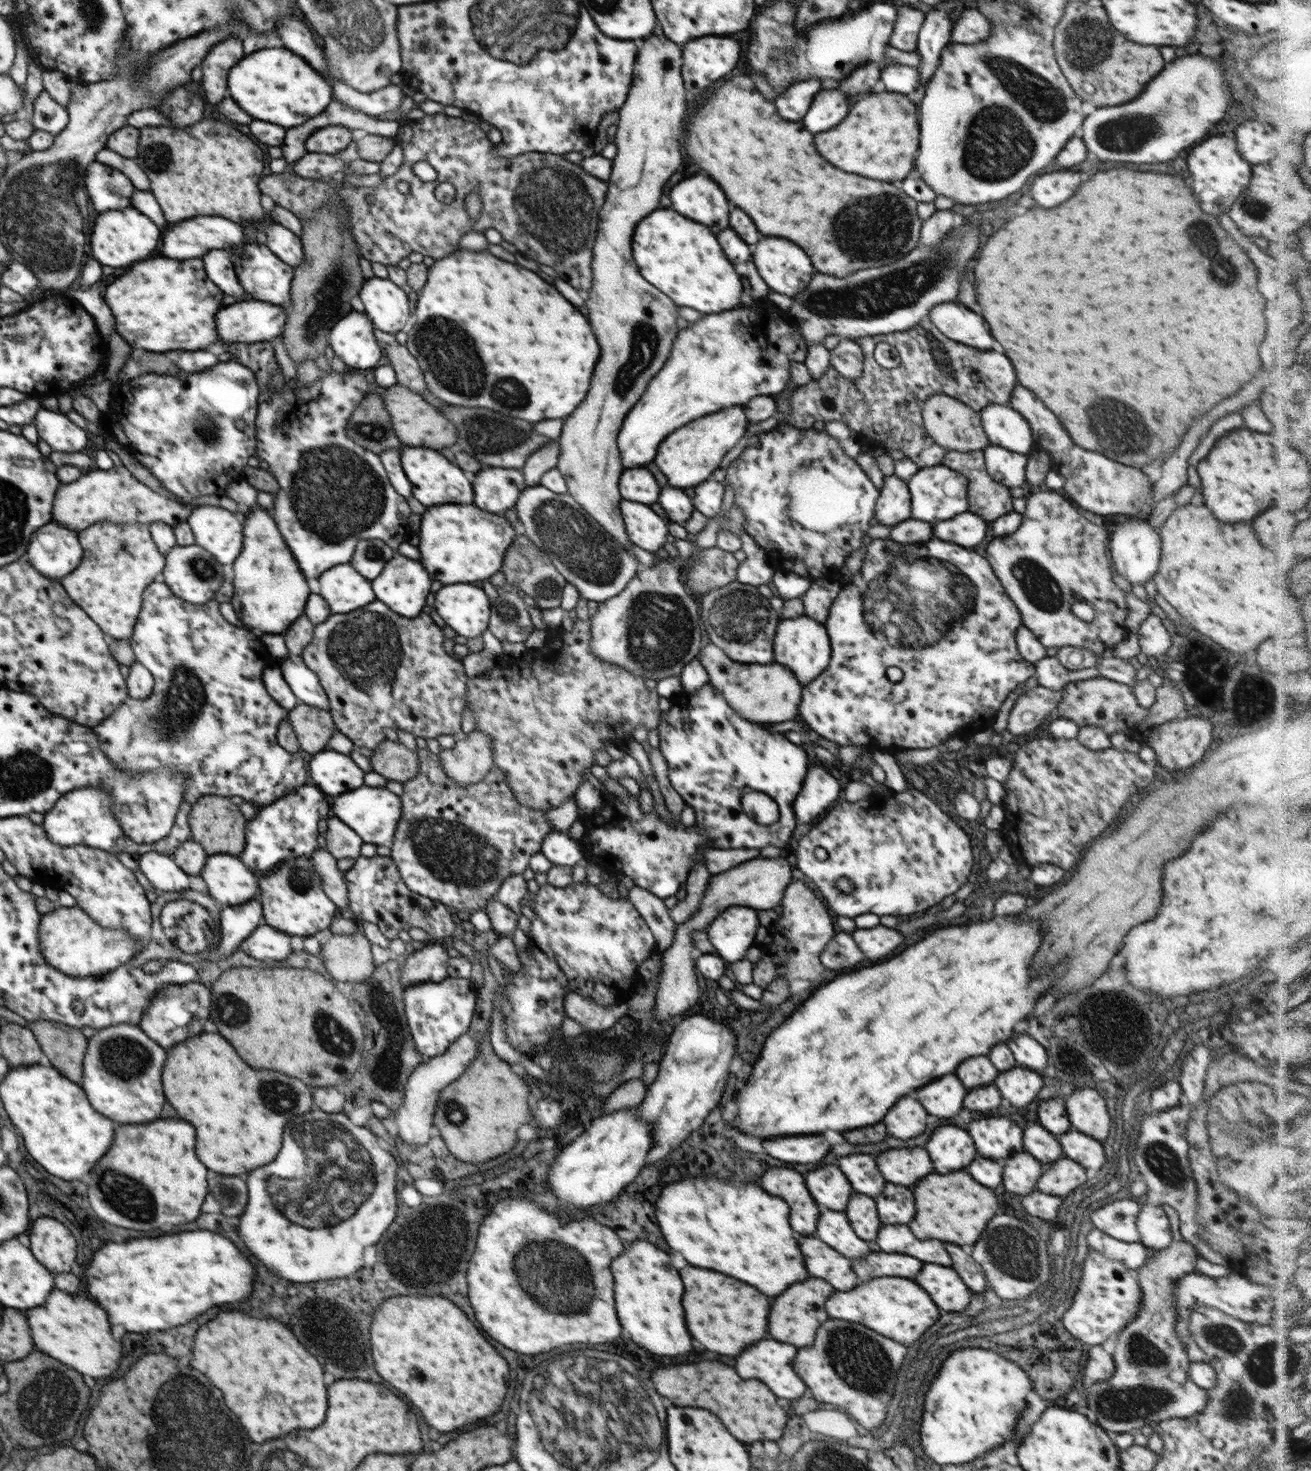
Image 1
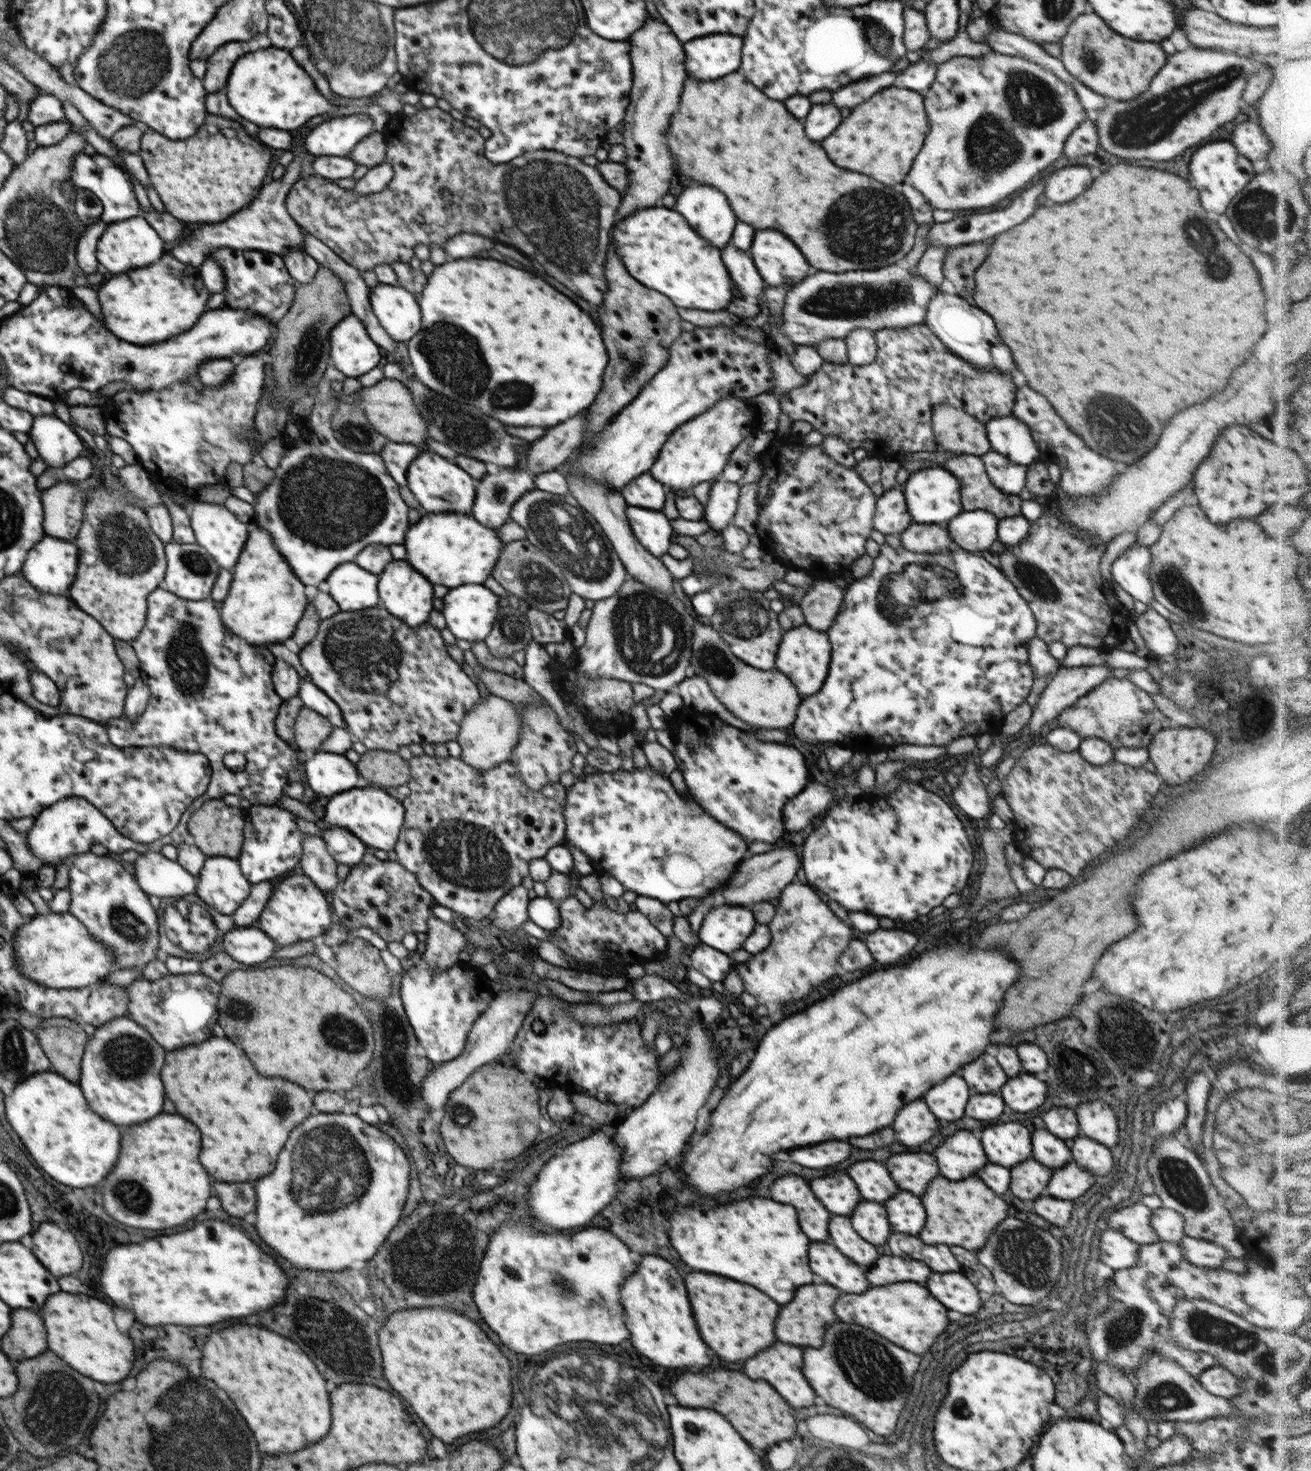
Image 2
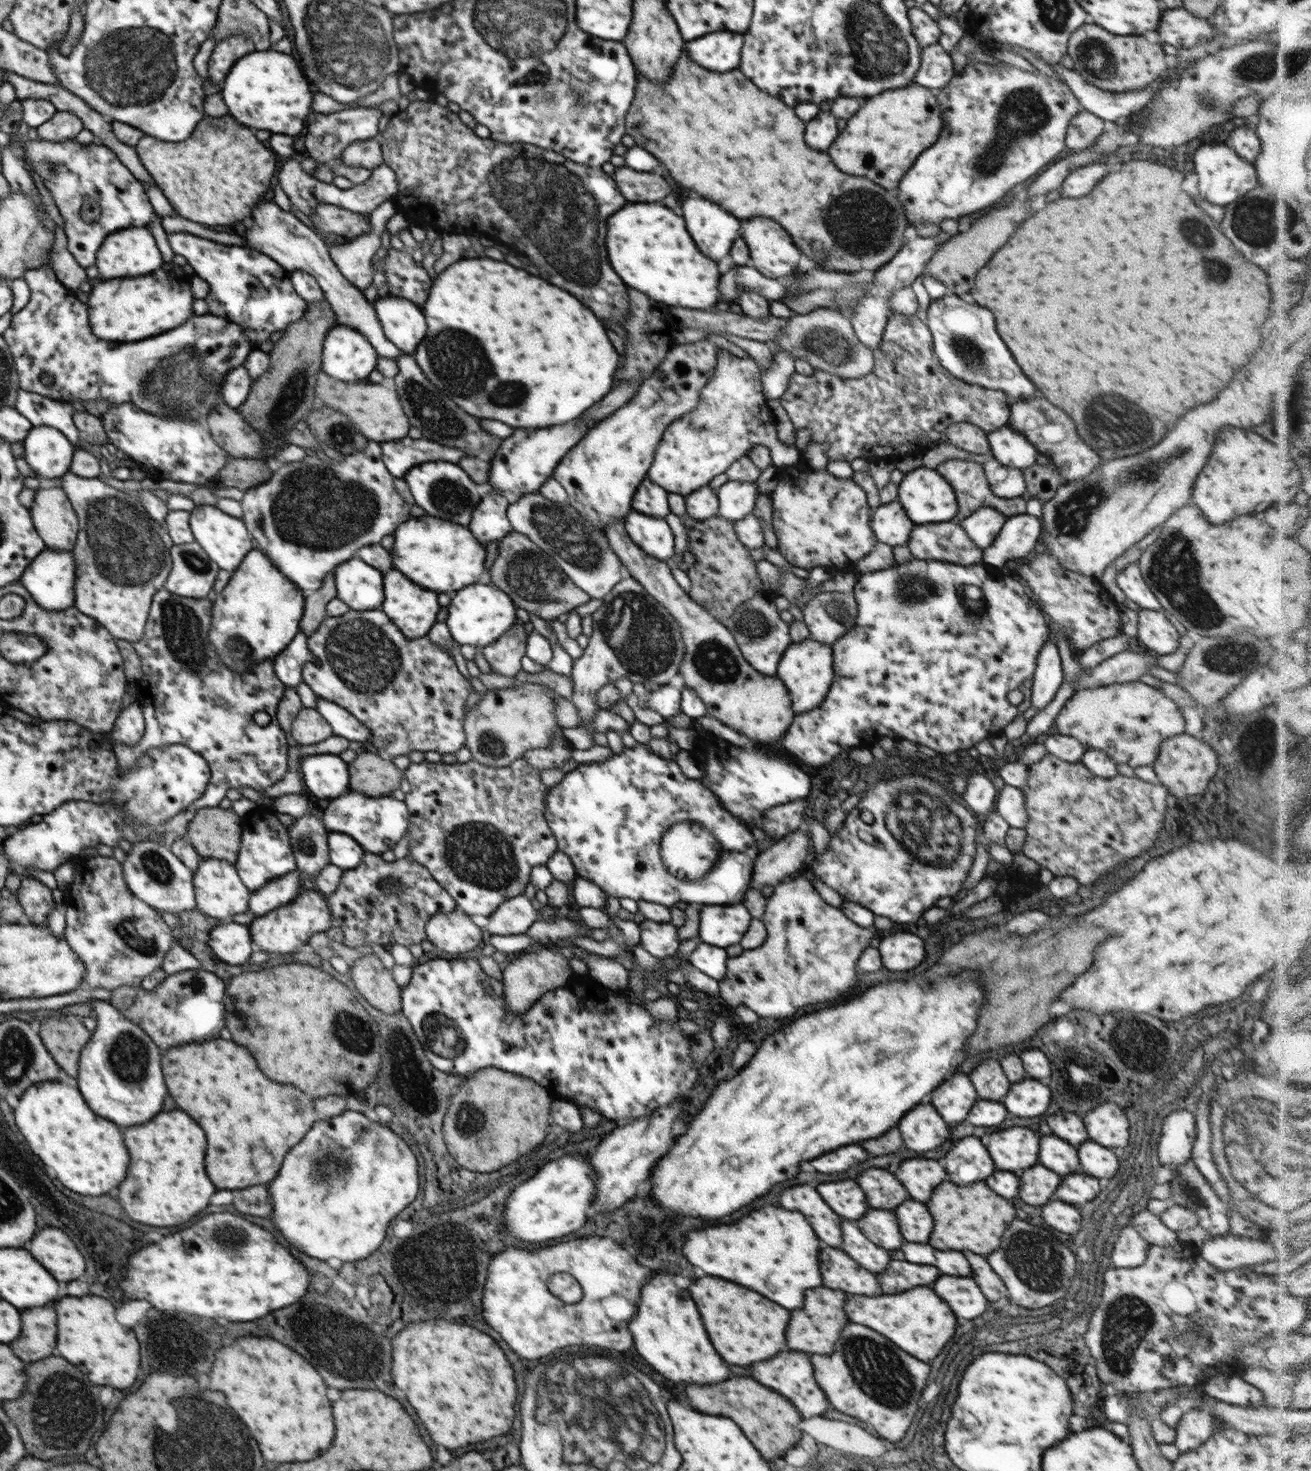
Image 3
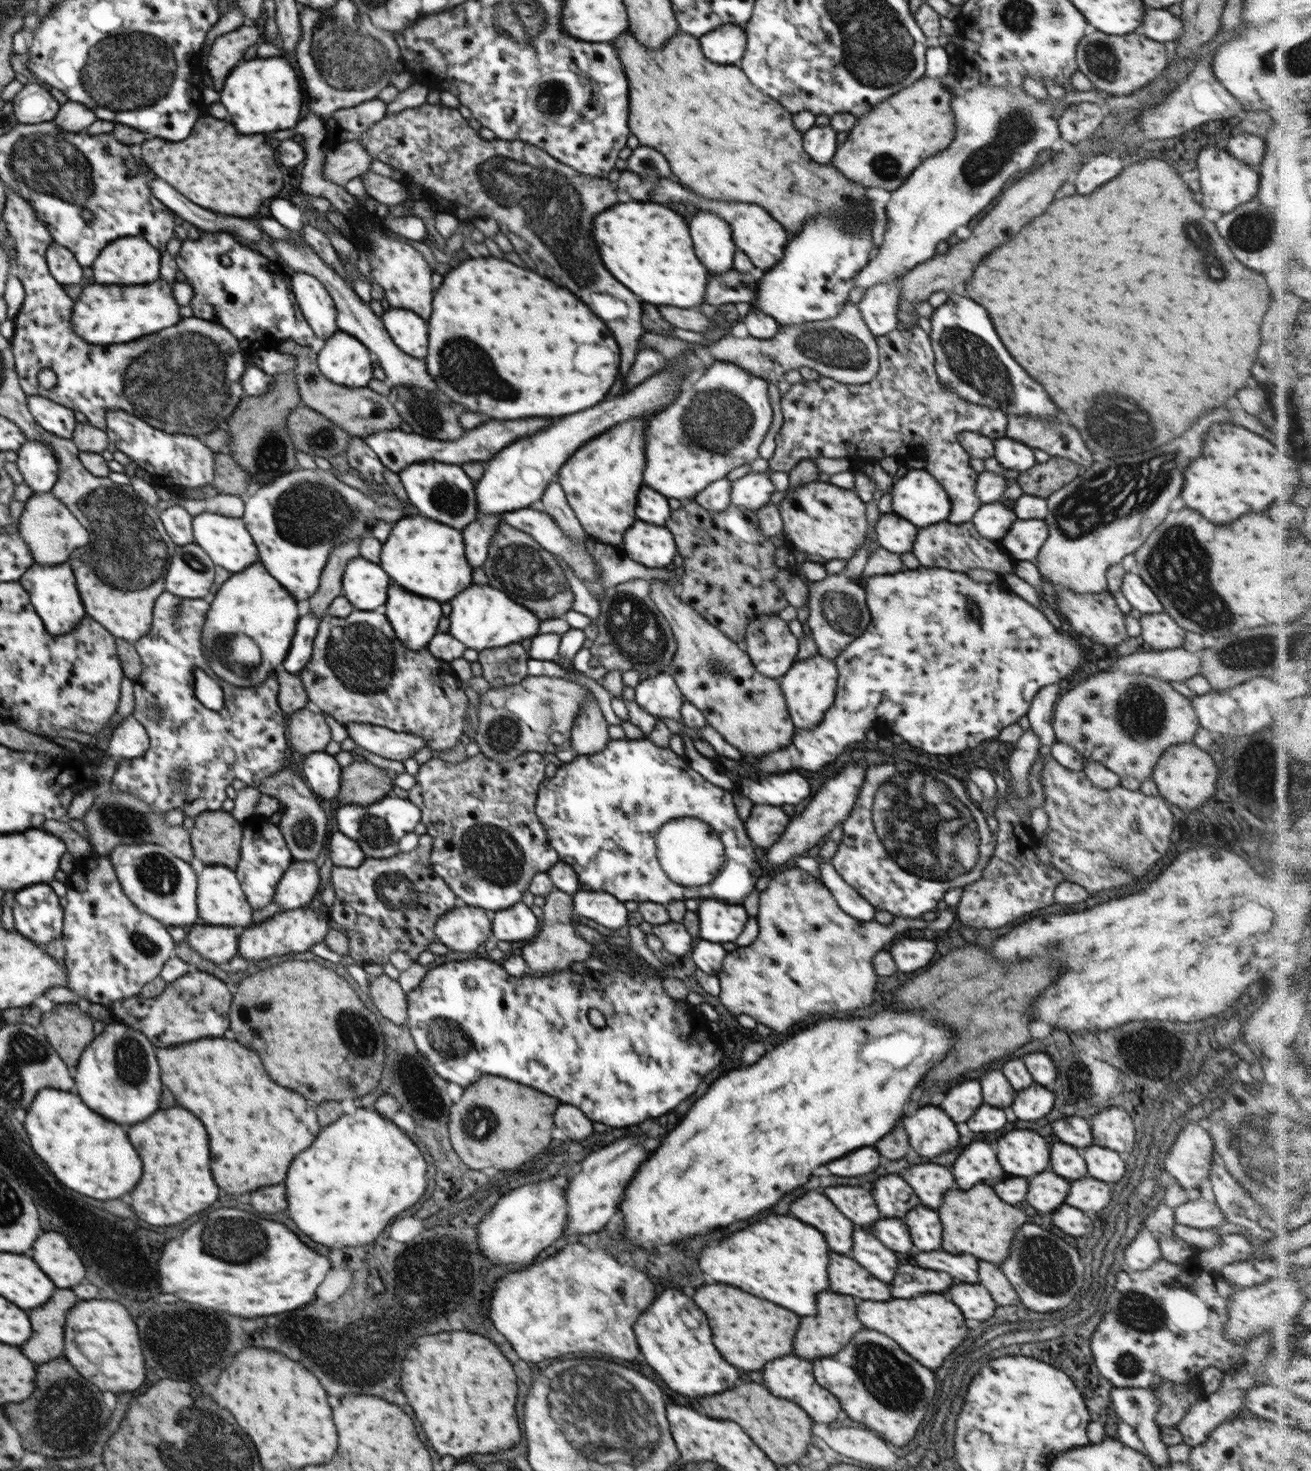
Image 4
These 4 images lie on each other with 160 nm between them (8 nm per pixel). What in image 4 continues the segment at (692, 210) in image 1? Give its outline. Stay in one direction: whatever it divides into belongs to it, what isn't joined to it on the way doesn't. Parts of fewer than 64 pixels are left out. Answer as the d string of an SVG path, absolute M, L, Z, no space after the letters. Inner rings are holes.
M698 212L690 220L690 234L694 240L696 256L710 274L722 274L732 268L737 250L726 222L722 222L716 214Z

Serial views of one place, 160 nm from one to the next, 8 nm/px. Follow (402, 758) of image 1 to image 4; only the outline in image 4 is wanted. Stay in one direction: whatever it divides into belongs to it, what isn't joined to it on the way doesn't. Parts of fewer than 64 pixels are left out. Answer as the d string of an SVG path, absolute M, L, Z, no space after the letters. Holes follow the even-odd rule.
M354 761L341 768L338 802L368 806L392 795L394 780L384 769L372 764Z

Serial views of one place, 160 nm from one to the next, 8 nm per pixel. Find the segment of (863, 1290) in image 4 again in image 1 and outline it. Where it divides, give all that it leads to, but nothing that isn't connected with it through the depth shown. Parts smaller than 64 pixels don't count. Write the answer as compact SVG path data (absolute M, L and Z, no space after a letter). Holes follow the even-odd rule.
M800 1236L800 1250L804 1254L806 1270L812 1276L826 1280L828 1284L842 1292L848 1292L858 1286L858 1278L850 1266L850 1260L818 1238Z

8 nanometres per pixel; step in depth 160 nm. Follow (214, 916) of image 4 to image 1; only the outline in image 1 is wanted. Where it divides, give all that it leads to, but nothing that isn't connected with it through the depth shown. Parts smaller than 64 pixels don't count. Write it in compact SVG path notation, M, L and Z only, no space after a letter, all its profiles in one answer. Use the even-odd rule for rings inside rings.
M210 855L200 876L221 908L257 897L256 875L236 855Z

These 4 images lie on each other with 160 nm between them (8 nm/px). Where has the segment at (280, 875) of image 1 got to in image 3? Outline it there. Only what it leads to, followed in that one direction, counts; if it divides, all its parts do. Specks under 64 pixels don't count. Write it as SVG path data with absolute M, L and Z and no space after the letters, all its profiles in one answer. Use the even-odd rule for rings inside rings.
M302 888L299 895L290 904L275 908L264 916L255 917L248 926L255 948L259 947L260 950L276 954L276 956L278 954L290 956L313 934L326 932L332 927L330 918L332 915L326 896L321 895L316 889Z

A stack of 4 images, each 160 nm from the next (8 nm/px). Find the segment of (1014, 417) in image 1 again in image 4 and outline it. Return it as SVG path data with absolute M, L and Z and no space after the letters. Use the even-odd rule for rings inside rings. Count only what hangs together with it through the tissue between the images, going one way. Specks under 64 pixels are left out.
M1003 436L993 439L996 460L1010 470L1025 471L1032 468L1037 462L1033 449L1013 438Z

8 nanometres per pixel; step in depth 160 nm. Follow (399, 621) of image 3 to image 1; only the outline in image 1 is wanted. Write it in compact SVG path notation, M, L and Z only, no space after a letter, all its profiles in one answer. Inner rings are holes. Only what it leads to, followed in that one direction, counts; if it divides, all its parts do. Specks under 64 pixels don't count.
M398 553L371 583L376 598L390 610L406 618L416 618L426 606L432 581L420 561Z

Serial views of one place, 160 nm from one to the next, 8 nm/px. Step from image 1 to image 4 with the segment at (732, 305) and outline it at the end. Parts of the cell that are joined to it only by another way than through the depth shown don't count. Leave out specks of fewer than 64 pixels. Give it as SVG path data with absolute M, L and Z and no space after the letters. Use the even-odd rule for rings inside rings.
M624 202L614 204L596 214L592 222L594 242L600 248L600 258L610 274L642 296L650 304L666 304L692 309L704 300L704 282L708 272L698 262L692 250L688 224L668 208L654 202Z

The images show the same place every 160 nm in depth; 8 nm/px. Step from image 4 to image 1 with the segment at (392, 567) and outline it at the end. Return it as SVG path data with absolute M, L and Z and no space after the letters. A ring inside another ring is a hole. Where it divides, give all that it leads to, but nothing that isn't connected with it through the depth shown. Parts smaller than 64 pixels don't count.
M435 505L421 515L417 548L422 566L432 580L443 585L486 580L500 571L506 549L517 537L514 527L503 515L494 515L470 505Z

